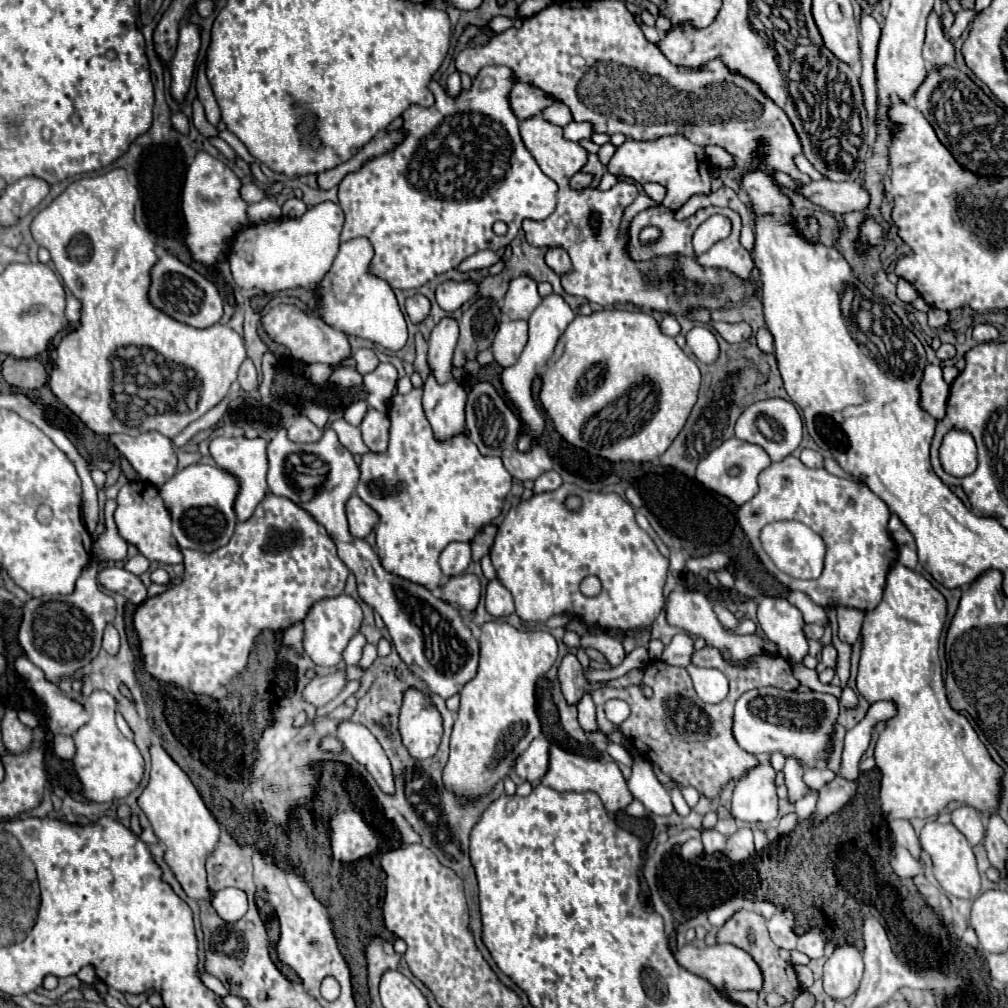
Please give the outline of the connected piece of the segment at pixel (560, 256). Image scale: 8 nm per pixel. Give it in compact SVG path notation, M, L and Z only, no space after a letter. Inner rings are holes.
M550 247L548 253L546 253L546 263L560 275L560 273L566 273L570 269L568 265L568 255L562 247Z

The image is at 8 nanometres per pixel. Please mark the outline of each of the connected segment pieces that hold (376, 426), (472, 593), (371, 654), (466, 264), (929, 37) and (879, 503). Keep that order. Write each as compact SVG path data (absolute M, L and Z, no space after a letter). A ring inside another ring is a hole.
M368 409L364 421L360 423L360 431L362 431L362 439L368 445L368 449L372 453L384 453L388 447L388 429L390 429L390 421L386 413Z
M476 575L448 577L442 585L442 601L456 605L462 613L470 615L476 611L480 601L480 581Z
M368 643L368 645L364 647L364 653L362 653L362 659L360 659L358 667L362 667L362 669L368 669L368 667L372 665L372 661L374 661L374 659L376 659L376 645Z
M478 251L478 253L470 255L468 259L464 259L464 261L462 261L460 265L458 265L458 269L460 269L460 271L474 271L474 269L488 269L488 267L496 265L498 261L500 261L498 253L494 253L494 251Z
M932 11L928 15L928 23L926 23L924 61L926 61L928 69L938 67L938 65L954 65L954 47L942 31L940 17L936 15L936 11Z
M788 455L784 461L776 461L764 469L758 475L758 483L758 493L738 509L738 521L762 565L790 591L806 593L820 607L844 605L860 611L872 611L882 599L888 569L898 557L896 545L888 535L888 505L864 483L856 485L852 481L830 475L826 469L808 469L794 455ZM784 519L794 519L808 525L826 541L826 567L818 579L804 581L780 573L760 547L762 527Z

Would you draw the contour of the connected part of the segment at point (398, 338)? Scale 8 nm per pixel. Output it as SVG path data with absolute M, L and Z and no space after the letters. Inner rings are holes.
M366 237L340 243L340 251L330 271L316 285L316 313L324 323L346 335L372 341L390 351L400 351L408 341L406 315L402 313L388 281L370 273L372 257L374 249Z

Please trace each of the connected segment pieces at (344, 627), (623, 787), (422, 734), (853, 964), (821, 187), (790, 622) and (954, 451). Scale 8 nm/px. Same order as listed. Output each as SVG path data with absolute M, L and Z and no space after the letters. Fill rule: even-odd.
M350 595L322 599L312 605L304 619L304 653L322 667L334 667L342 661L342 651L362 625L362 607Z
M552 745L552 749L550 749L550 769L544 775L542 783L556 789L556 791L578 791L578 793L580 791L594 791L602 799L604 807L610 813L622 811L634 801L632 793L628 791L626 779L622 777L622 771L618 769L618 765L614 761L600 763L596 759L584 759L584 757L568 753L568 751L564 751L564 749L556 747L556 745Z
M414 687L406 689L404 693L398 729L402 745L414 759L434 757L444 733L440 711L424 691Z
M852 945L836 947L824 965L822 987L834 1001L844 1001L856 993L862 979L862 953Z
M830 179L812 181L812 185L800 185L800 193L830 213L866 211L870 205L870 193L858 181L836 183Z
M762 597L758 603L758 623L768 639L780 647L780 655L790 663L800 663L808 653L802 633L802 613L780 597Z
M950 431L940 445L940 463L948 475L966 477L976 469L976 443L970 433Z

